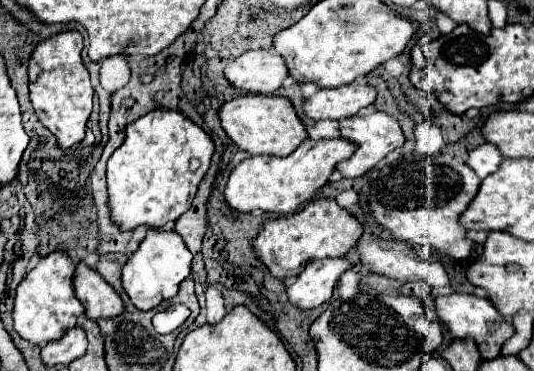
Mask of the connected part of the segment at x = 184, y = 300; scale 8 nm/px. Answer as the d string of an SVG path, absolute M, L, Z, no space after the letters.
M188 277L188 279L182 281L180 291L170 299L170 303L182 303L182 305L186 305L192 311L188 323L196 319L196 315L198 315L198 299L194 295L194 279L192 277Z

